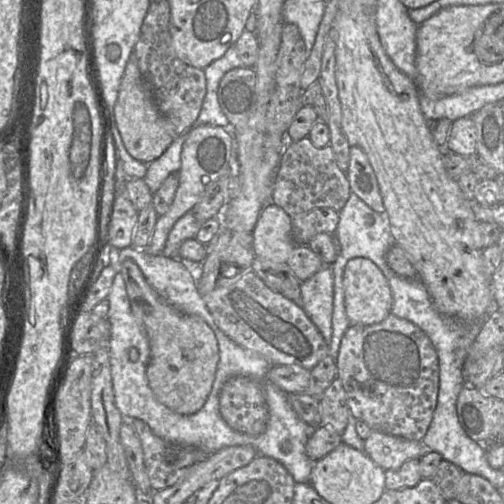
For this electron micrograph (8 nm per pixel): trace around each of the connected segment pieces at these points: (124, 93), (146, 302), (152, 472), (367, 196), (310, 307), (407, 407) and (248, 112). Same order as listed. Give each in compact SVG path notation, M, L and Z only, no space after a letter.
M134 50L126 64L113 113L126 150L145 164L160 157L178 136L172 124L159 112L141 75Z
M133 260L117 264L126 285L132 313L146 332L150 345L146 377L155 398L171 411L192 415L205 404L219 361L217 338L200 317L185 314L156 293Z
M140 419L125 420L141 442L144 465L153 492L175 485L192 466L208 456L194 446L179 445L156 436Z
M350 146L350 160L346 176L351 192L375 212L381 214L385 211L374 170L366 153L357 146Z
M323 266L309 279L301 283L301 308L318 328L325 342L331 342L333 311L333 274L329 266Z
M391 313L377 324L350 325L342 337L336 366L337 377L347 395L349 416L364 421L373 431L407 440L422 441L437 405L439 365L431 340L418 326Z
M248 67L231 69L220 80L217 89L219 105L236 129L246 126L255 112L255 84L256 73Z

